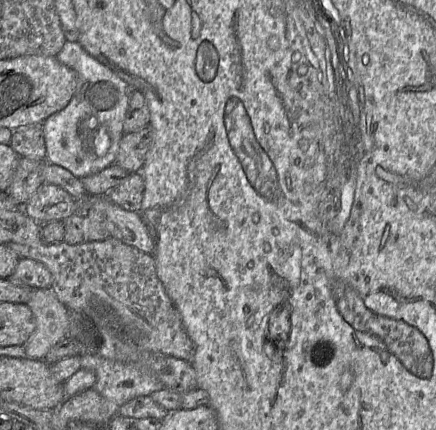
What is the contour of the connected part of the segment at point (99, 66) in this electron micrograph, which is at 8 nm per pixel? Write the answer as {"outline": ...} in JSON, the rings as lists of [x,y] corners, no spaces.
{"outline":[[[66,40],[55,57],[75,71],[78,85],[67,106],[43,123],[46,161],[63,167],[81,179],[114,164],[124,134],[123,121],[129,99],[135,89],[108,66],[88,54],[78,41]]]}

